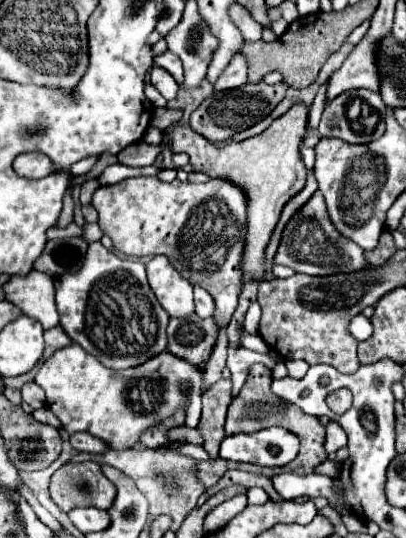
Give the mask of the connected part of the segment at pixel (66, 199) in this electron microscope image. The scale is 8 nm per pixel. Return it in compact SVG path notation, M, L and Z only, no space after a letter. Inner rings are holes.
M69 188L67 189L63 197L62 212L55 225L60 228L64 228L68 224L70 224L73 221L73 217L74 217L74 207L75 205L71 196L71 189Z

